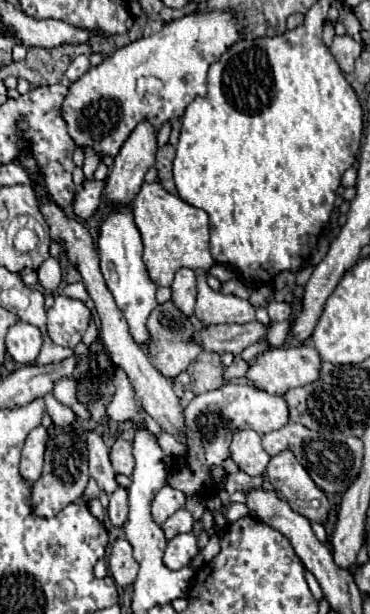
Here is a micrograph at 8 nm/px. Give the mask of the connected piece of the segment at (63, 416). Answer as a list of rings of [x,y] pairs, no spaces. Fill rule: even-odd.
[[[48,394],[44,398],[44,402],[46,402],[46,410],[52,416],[52,422],[56,426],[72,426],[72,424],[76,424],[76,414],[72,412],[72,408],[60,404],[52,394]]]

